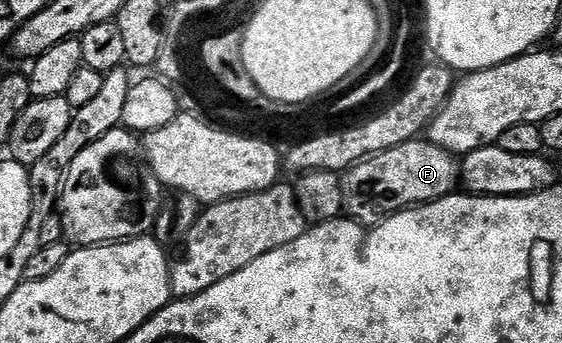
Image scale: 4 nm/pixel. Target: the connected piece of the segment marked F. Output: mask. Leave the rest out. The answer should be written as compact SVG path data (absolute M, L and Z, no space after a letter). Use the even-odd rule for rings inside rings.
M427 138L402 142L390 150L361 160L347 173L344 185L344 207L351 219L372 226L405 208L415 208L453 195L461 183L457 157Z

